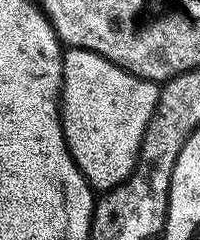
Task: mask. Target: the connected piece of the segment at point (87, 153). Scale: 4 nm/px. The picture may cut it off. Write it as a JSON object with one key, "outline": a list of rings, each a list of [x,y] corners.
{"outline":[[[68,48],[63,55],[61,116],[71,157],[92,190],[117,187],[135,169],[145,127],[155,110],[160,86],[126,73],[101,55]]]}

